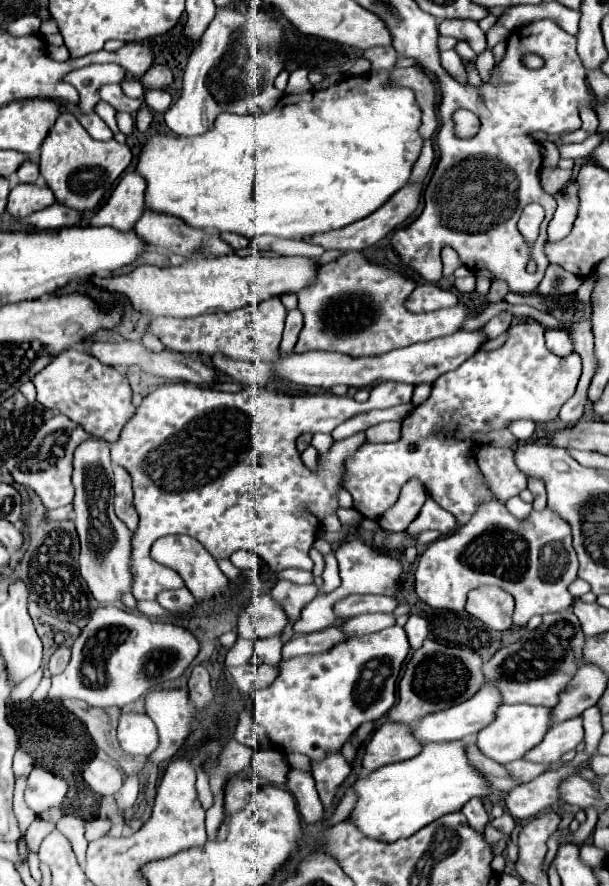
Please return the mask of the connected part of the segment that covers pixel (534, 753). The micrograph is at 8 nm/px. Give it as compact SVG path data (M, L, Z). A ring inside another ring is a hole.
M574 717L562 723L554 723L552 729L546 733L544 741L530 749L524 759L532 763L544 763L552 765L558 763L560 757L572 749L578 747L578 743L584 741L584 729L582 729L582 717Z

